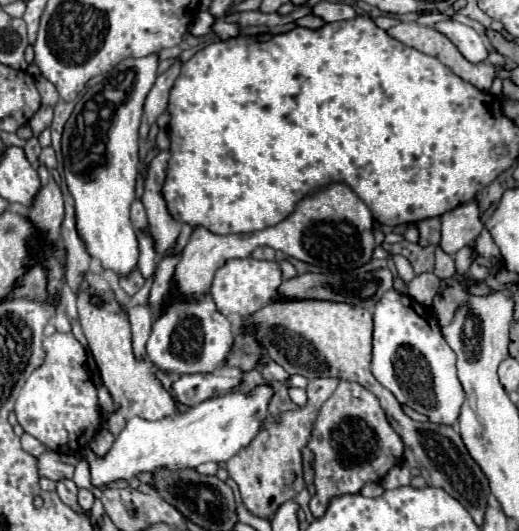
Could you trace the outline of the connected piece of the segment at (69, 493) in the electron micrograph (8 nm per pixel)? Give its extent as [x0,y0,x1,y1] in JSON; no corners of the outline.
[56,481,86,513]

